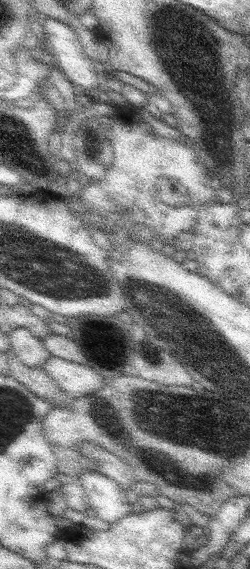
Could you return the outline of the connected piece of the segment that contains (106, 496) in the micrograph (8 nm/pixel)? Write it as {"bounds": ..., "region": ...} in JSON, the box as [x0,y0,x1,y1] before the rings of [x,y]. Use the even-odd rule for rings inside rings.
{"bounds":[76,468,134,524],"region":[[[92,468],[76,478],[80,488],[90,500],[90,514],[108,524],[116,524],[124,516],[132,514],[134,508],[126,500],[126,492],[110,478],[96,474]]]}

